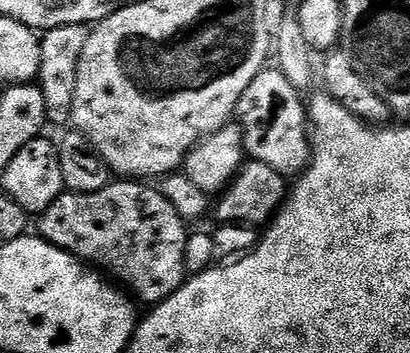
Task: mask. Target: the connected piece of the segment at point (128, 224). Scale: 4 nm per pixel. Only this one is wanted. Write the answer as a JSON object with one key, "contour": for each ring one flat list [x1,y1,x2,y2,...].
{"contour":[[117,178,103,190,91,194,66,190,59,198,55,198,55,202,51,202,51,206,47,206,45,212,40,213,39,235,48,244,62,248,86,265,104,270,114,281,122,280,117,282,124,285,142,305,156,306,171,298,171,294,180,291,185,284,185,251,191,232,185,229,188,228,187,221,175,210,175,206,171,206,171,202,167,202,160,187,153,185,152,188,149,184,152,183,137,178]]}

